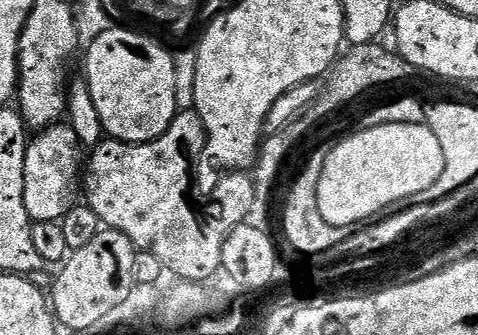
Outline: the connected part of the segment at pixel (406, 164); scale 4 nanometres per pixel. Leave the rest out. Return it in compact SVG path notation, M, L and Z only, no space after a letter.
M424 123L418 125L378 125L359 130L353 135L346 136L332 152L329 150L325 154L322 177L318 177L318 209L322 212L322 217L326 217L326 221L330 225L345 229L352 229L365 221L375 220L381 213L387 212L405 201L412 201L423 196L424 191L430 189L430 185L434 185L434 181L438 181L444 164L442 145L438 145L438 137L434 137L432 130Z

